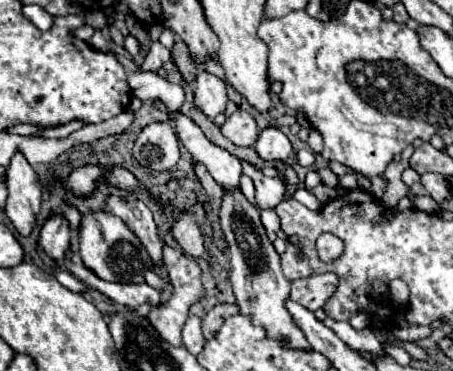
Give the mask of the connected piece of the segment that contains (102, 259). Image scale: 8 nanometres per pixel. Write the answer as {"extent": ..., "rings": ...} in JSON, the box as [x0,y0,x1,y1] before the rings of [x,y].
{"extent":[80,210,150,282],"rings":[[[90,210],[82,216],[80,224],[80,256],[82,262],[96,272],[102,280],[110,282],[144,282],[144,272],[150,268],[150,256],[140,244],[138,236],[120,220],[104,210]]]}

